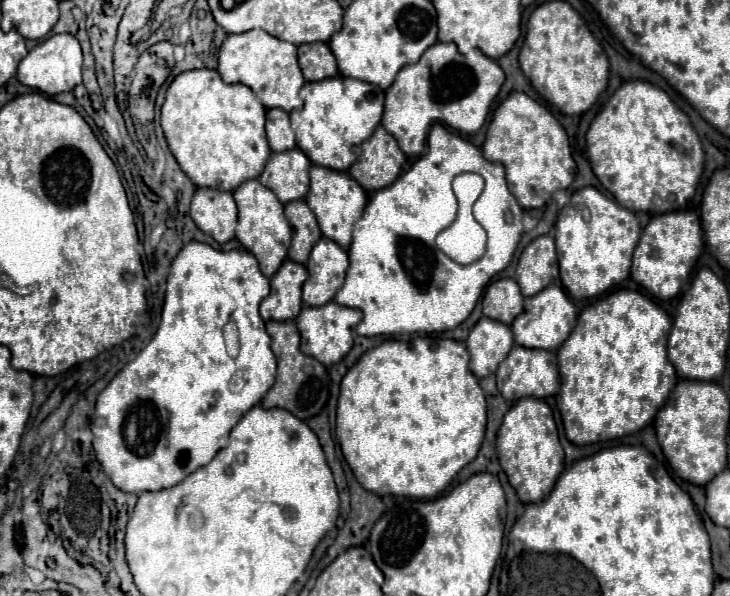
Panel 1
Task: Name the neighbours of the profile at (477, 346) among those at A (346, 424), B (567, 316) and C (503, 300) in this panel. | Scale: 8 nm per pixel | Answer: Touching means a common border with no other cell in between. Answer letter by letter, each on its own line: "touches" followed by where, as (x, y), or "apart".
A: touches (468, 362)
B: touches (512, 335)
C: touches (497, 320)

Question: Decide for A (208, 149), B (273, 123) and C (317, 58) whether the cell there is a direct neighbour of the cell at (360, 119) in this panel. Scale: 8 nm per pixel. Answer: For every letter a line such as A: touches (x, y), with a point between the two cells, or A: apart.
A: apart
B: touches (292, 129)
C: touches (321, 79)

